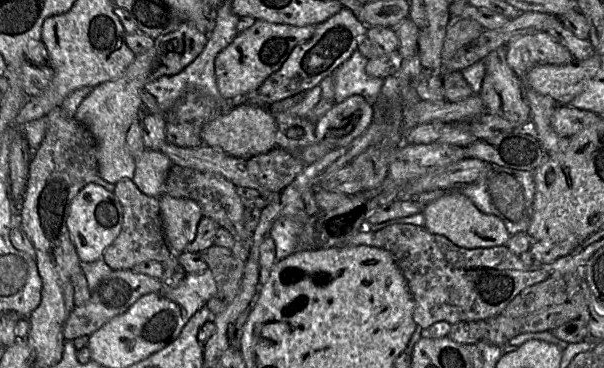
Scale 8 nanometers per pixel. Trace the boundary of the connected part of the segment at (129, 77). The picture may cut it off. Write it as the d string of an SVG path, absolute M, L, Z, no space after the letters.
M183 21L176 30L156 38L152 48L137 56L122 76L94 87L84 98L75 118L95 138L98 171L102 179L116 184L124 178L133 178L136 160L128 150L126 135L133 121L140 117L143 106L141 93L145 85L162 76L182 71L202 52L209 34L193 23Z

